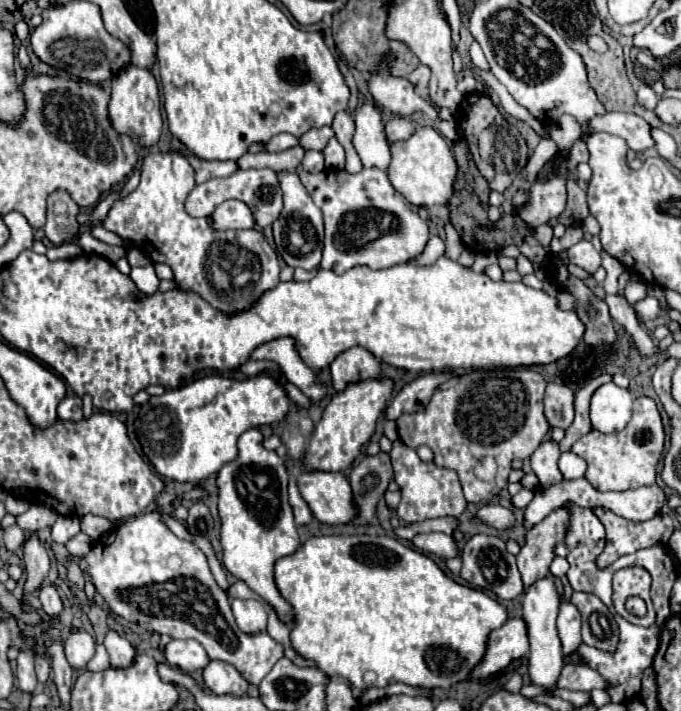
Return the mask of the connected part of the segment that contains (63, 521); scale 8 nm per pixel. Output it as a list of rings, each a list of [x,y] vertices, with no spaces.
[[[58,515],[56,523],[52,525],[52,539],[56,543],[66,543],[76,533],[80,533],[80,519],[76,515]]]

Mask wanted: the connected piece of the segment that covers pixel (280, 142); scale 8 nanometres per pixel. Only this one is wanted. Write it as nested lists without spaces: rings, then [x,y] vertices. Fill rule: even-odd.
[[[280,133],[280,135],[274,135],[270,141],[266,141],[264,143],[264,149],[268,153],[282,153],[282,151],[286,151],[290,147],[296,147],[296,145],[298,145],[298,139],[294,135]]]

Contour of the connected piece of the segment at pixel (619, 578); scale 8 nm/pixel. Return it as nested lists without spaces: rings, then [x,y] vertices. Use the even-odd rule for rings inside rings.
[[[626,567],[626,569],[620,569],[614,573],[614,607],[616,607],[618,615],[622,615],[626,621],[636,623],[636,625],[644,625],[644,627],[654,623],[656,613],[654,613],[648,591],[650,591],[650,575],[646,569]],[[632,595],[638,595],[640,599],[646,601],[648,613],[644,617],[636,617],[626,611],[626,599]]]

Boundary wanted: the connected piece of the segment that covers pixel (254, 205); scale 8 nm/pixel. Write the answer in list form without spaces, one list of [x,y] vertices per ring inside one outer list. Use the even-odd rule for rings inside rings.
[[[238,169],[236,173],[232,173],[230,177],[224,177],[224,179],[210,179],[202,185],[196,185],[194,191],[188,195],[186,199],[186,211],[188,215],[194,217],[194,213],[198,211],[200,207],[200,201],[214,201],[214,203],[222,203],[226,199],[238,199],[238,201],[244,201],[254,219],[256,219],[256,225],[258,227],[268,227],[274,223],[274,219],[280,215],[282,211],[282,191],[280,191],[280,185],[278,185],[278,179],[276,179],[276,173],[272,169]]]

